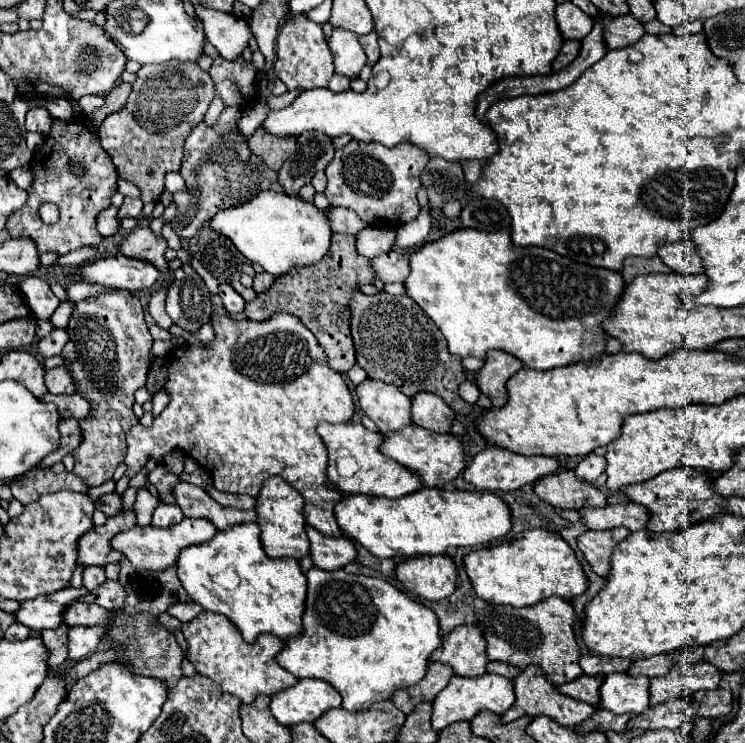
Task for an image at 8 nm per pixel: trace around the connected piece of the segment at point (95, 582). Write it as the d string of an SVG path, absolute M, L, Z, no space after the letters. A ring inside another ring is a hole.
M87 568L83 572L83 586L87 590L95 590L99 584L103 584L107 578L103 574L103 568Z

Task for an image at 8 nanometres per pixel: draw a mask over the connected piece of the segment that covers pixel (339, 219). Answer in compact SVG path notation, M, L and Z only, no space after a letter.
M327 208L325 216L329 220L329 226L333 232L343 232L343 234L353 234L359 232L359 228L363 228L363 220L359 220L359 216L355 216L355 212L345 210L345 208Z

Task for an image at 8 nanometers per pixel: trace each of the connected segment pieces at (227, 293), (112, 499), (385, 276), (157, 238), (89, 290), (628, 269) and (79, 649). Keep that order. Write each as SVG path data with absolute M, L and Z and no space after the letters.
M227 282L219 284L219 296L221 296L221 300L223 300L223 304L225 304L225 308L227 308L229 314L243 312L245 300L231 288L231 284L227 284Z
M117 492L113 494L103 494L97 502L95 502L97 510L101 510L105 516L115 516L121 512L121 496Z
M395 250L385 252L371 260L371 268L375 272L375 280L403 282L403 276L407 276L407 256Z
M149 226L135 228L133 234L121 242L121 254L127 254L131 258L143 258L155 264L155 260L165 260L167 240L161 234L155 234Z
M69 284L69 286L65 288L65 292L67 292L67 302L73 302L73 304L77 304L77 300L81 300L81 298L97 296L97 294L107 292L107 290L111 290L111 288L103 288L103 286L99 286L99 284Z
M651 256L651 258L625 258L623 260L623 280L631 282L635 276L641 274L655 274L655 272L671 272L671 268L667 268L659 256Z
M69 626L67 638L69 638L69 660L81 660L87 658L97 650L97 644L103 640L105 628L101 626Z

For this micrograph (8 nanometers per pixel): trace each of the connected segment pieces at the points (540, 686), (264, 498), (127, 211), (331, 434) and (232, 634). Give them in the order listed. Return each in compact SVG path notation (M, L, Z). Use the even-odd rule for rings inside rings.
M529 664L529 666L513 680L513 684L515 684L515 698L517 698L517 700L515 700L515 704L509 708L509 712L501 714L501 720L503 720L503 722L511 722L511 720L517 720L519 716L529 714L529 716L533 716L533 718L535 718L535 716L547 716L547 718L555 720L555 722L561 724L561 726L575 726L575 724L579 724L579 722L587 720L587 718L595 712L595 708L593 708L591 704L585 704L585 702L579 702L579 700L575 700L575 698L563 696L551 682L547 682L543 670L541 670L537 664Z
M271 476L263 482L257 502L257 524L261 528L261 544L269 558L283 558L291 556L295 560L301 560L309 554L309 540L305 534L305 520L303 520L303 498L299 492L293 492L293 488L279 476Z
M125 197L123 206L119 208L119 216L123 216L123 218L129 218L129 216L139 218L142 214L143 206L144 204L140 198Z
M321 422L317 426L317 434L321 436L329 464L327 464L327 478L345 494L371 494L371 496L385 496L385 498L401 498L411 492L423 488L419 476L409 472L405 466L399 466L393 458L387 458L379 452L379 444L383 436L379 432L369 432L361 422L345 422L345 424L329 424Z
M203 610L197 618L193 618L187 624L183 624L181 630L183 630L185 640L187 640L187 660L197 668L197 672L207 676L207 678L211 678L211 680L215 680L225 692L237 696L243 704L249 704L257 694L269 694L271 696L271 694L275 694L279 690L285 690L285 688L297 684L297 678L291 672L283 670L275 662L277 652L283 648L283 640L273 636L273 634L261 634L261 636L257 636L259 640L255 640L253 644L247 644L241 638L241 632L227 618L223 618L217 612L209 612L209 610Z

